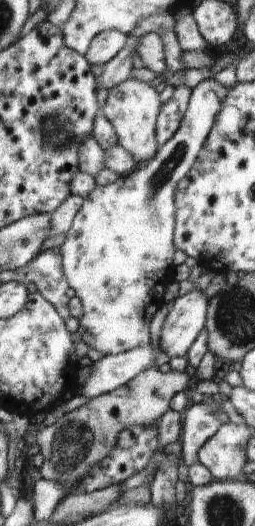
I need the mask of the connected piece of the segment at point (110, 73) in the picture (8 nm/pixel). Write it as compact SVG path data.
M128 40L124 48L104 64L101 75L96 76L96 90L101 86L110 90L132 77L132 58L138 49L138 40Z

